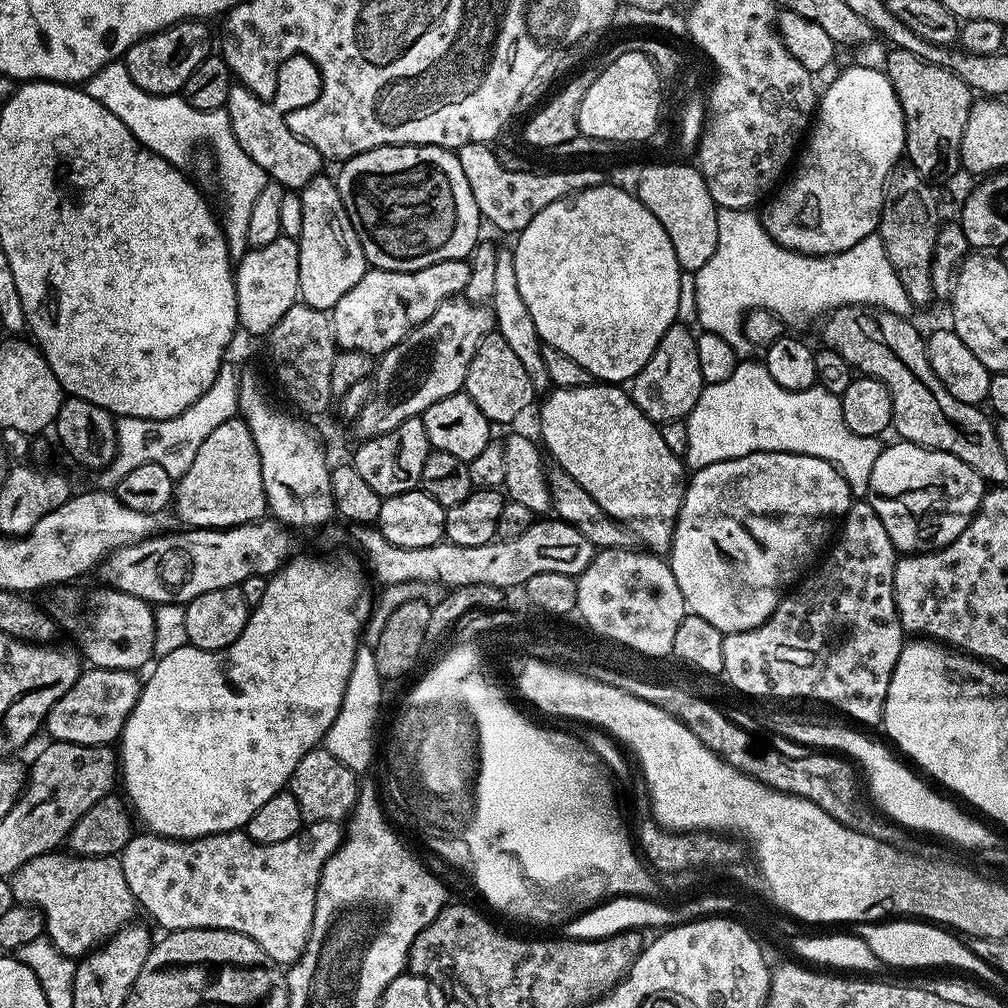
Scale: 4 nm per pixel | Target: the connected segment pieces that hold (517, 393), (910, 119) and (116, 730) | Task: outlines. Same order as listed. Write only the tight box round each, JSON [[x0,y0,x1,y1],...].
[[463,330,534,426],[882,48,974,182],[46,667,142,745]]

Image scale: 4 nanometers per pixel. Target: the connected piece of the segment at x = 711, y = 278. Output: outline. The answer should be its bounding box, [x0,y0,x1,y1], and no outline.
[694,208,914,357]

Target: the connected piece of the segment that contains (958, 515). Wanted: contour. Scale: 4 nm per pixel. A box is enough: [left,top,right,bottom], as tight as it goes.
[867,442,986,554]

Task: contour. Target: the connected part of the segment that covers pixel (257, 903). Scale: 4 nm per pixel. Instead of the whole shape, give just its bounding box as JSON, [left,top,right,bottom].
[119,820,344,966]

